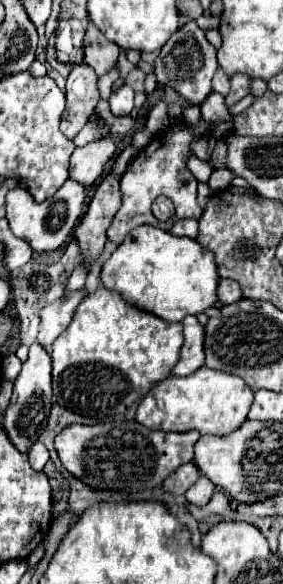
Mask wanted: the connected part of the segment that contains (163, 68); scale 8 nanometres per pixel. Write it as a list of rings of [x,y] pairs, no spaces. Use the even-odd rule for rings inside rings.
[[[195,20],[183,24],[161,48],[155,60],[155,74],[159,84],[167,84],[177,90],[179,96],[187,98],[191,104],[201,104],[211,92],[211,78],[217,70],[217,54],[211,42],[205,38],[205,30],[197,26]]]

